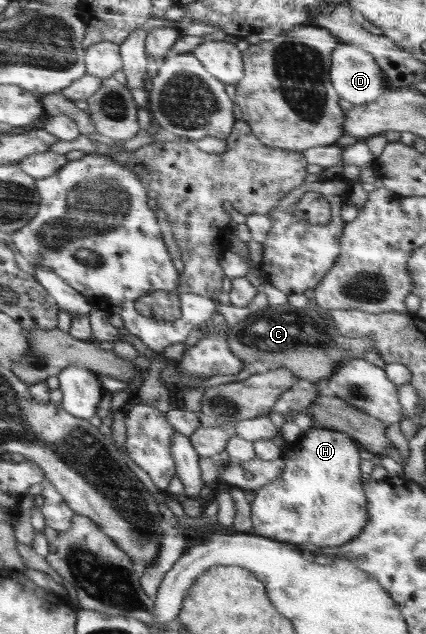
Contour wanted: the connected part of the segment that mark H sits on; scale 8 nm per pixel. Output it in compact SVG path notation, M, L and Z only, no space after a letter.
M316 427L304 430L298 440L286 445L289 449L285 455L282 454L285 469L280 478L259 488L254 496L251 509L252 532L298 548L307 543L319 548L334 548L352 542L352 538L362 532L368 520L367 498L360 471L360 447L347 434Z

